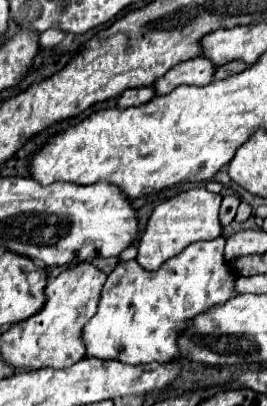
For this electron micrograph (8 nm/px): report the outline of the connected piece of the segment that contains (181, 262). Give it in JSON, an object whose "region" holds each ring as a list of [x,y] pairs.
{"region":[[[224,237],[192,243],[188,249],[168,259],[158,271],[144,271],[136,261],[118,263],[102,289],[98,313],[82,329],[86,355],[118,359],[128,365],[178,359],[180,351],[176,339],[184,323],[236,295],[230,287],[236,273],[224,261],[224,243]]]}

